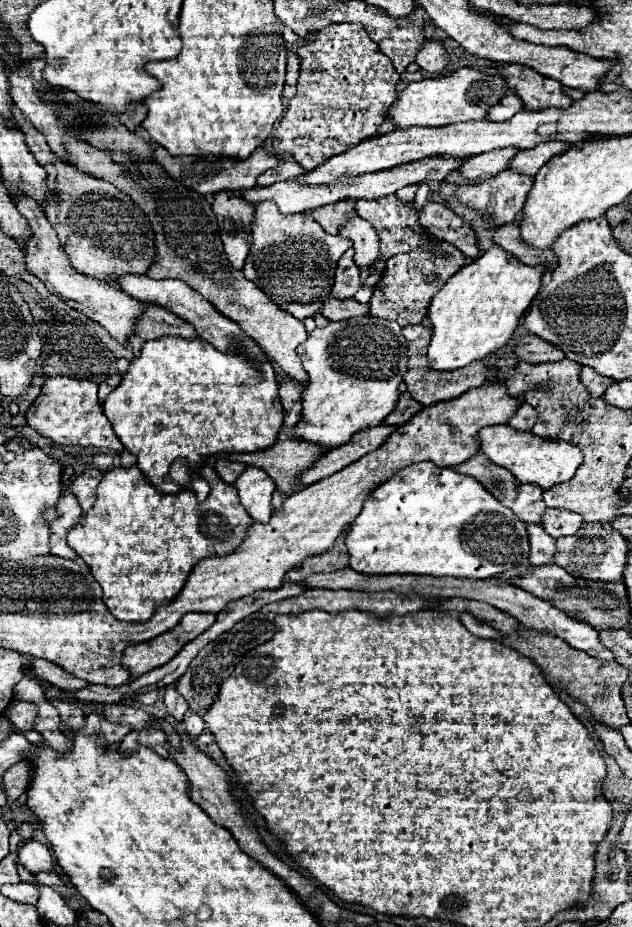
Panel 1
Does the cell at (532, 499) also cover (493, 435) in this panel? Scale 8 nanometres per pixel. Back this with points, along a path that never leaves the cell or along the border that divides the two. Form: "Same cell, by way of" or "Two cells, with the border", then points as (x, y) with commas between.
Two cells, with the border (477, 453), (482, 453), (491, 463), (510, 471), (520, 482), (537, 484), (543, 490)

